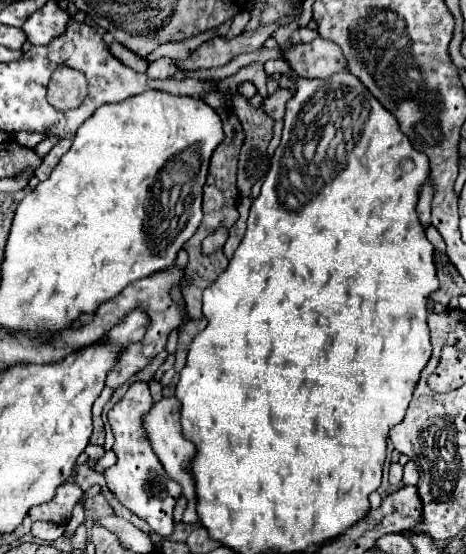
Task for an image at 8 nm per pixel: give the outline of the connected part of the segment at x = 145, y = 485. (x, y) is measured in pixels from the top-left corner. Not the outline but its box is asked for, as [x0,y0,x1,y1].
[104,382,182,536]

